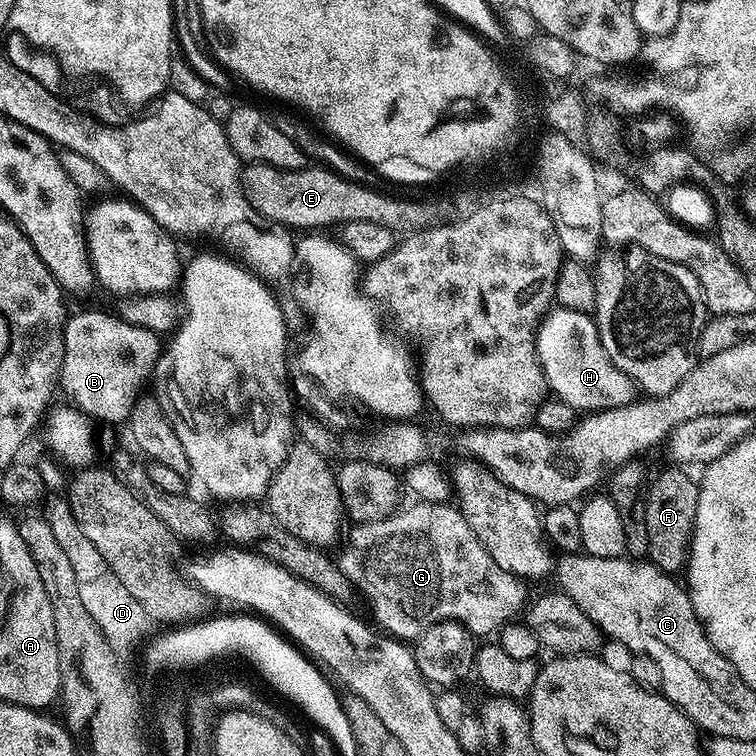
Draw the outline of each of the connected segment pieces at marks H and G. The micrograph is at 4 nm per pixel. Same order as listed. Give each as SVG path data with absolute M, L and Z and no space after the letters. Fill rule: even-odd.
M559 306L552 309L543 315L536 332L536 353L539 356L544 377L547 378L549 391L577 412L586 414L602 409L617 408L627 403L628 388L630 389L629 378L610 362L609 355L601 344L601 336L598 334L595 319L587 312L572 311Z
M412 502L409 508L401 507L384 520L357 524L351 529L353 532L340 552L338 569L341 577L347 583L349 580L364 595L372 611L371 619L387 635L397 640L415 642L435 624L443 624L445 621L463 625L473 637L488 638L492 631L493 635L501 625L515 617L512 615L516 611L519 613L525 607L525 585L517 577L502 570L494 558L490 558L482 542L478 542L474 530L470 530L464 521L464 513L459 507L452 505L451 508L450 505L448 502Z

